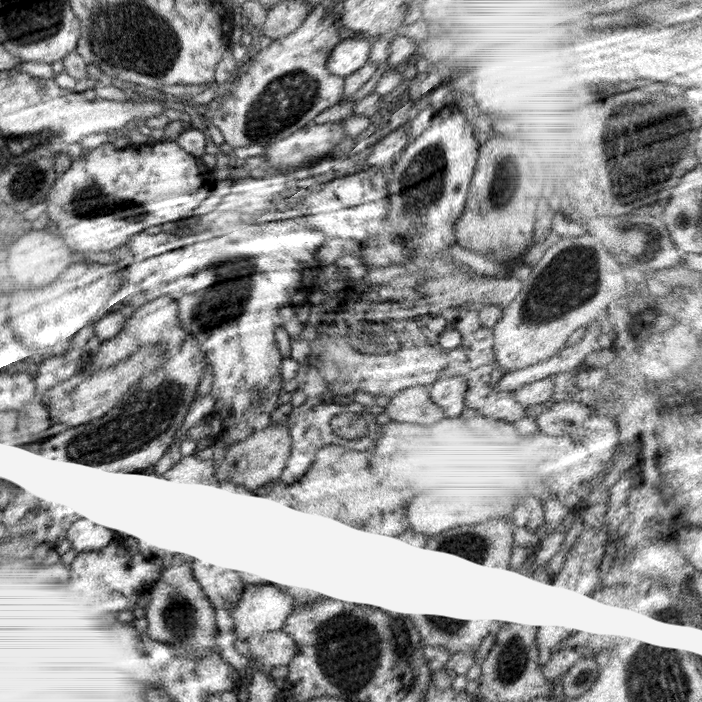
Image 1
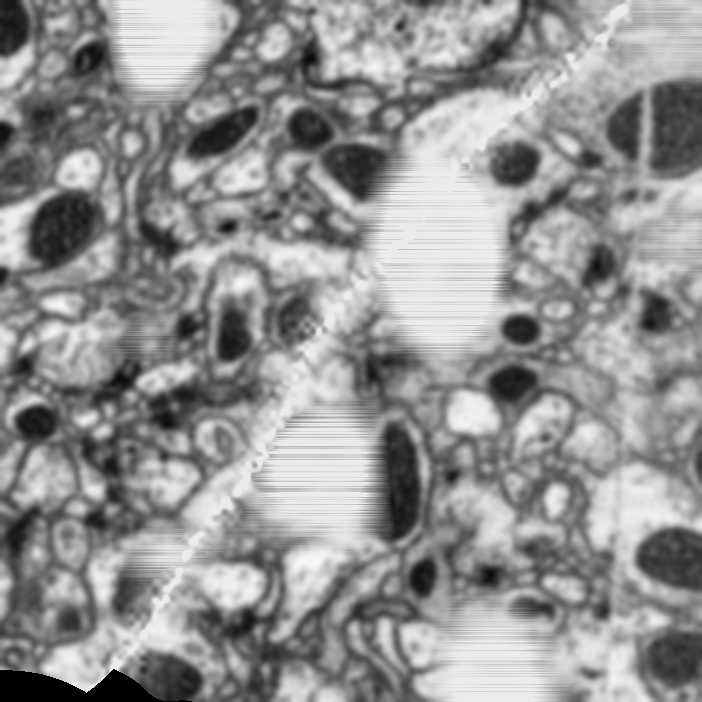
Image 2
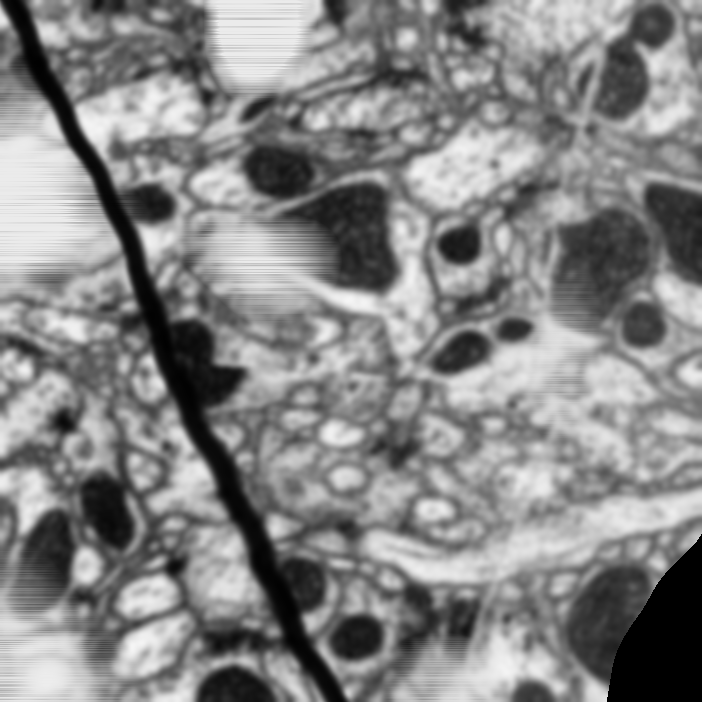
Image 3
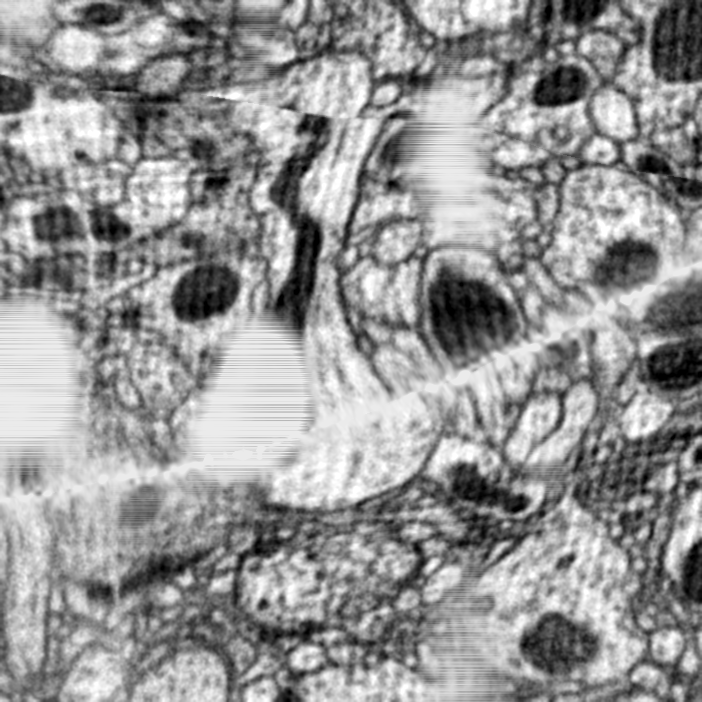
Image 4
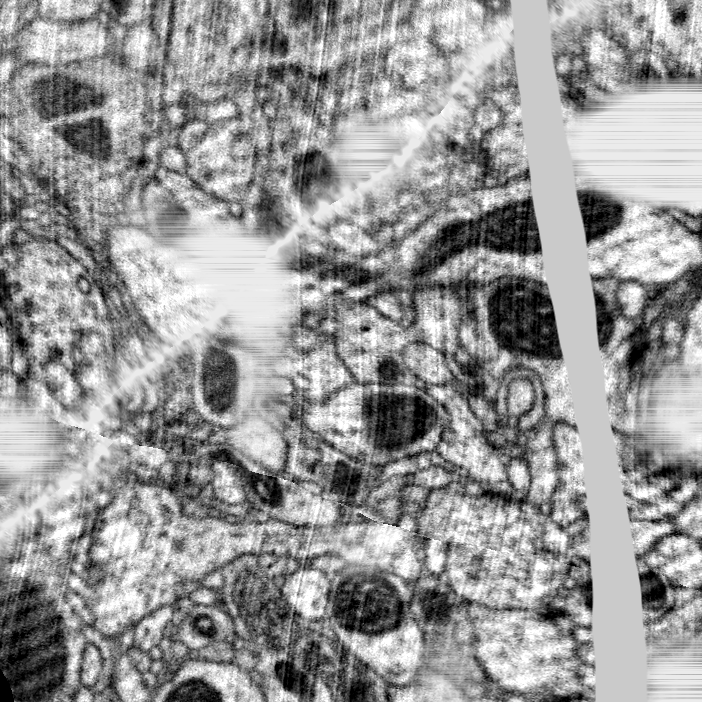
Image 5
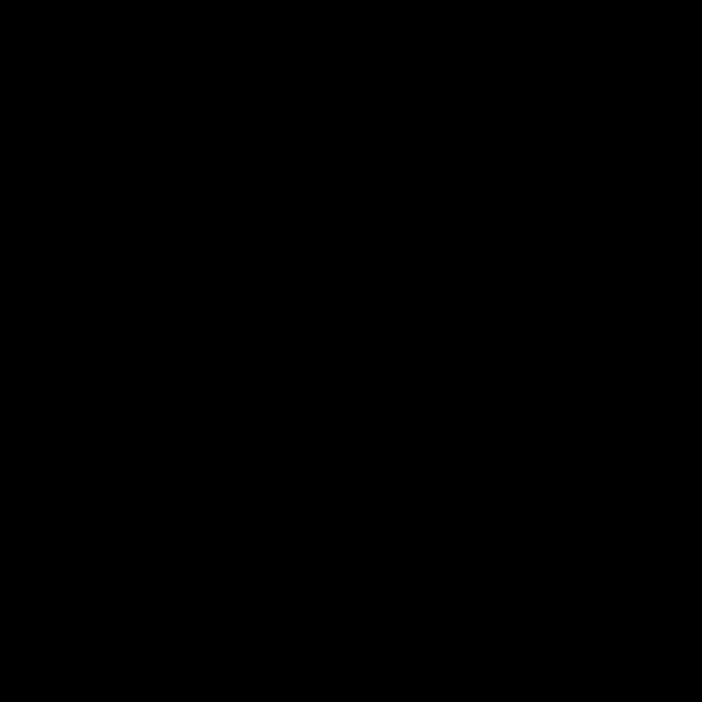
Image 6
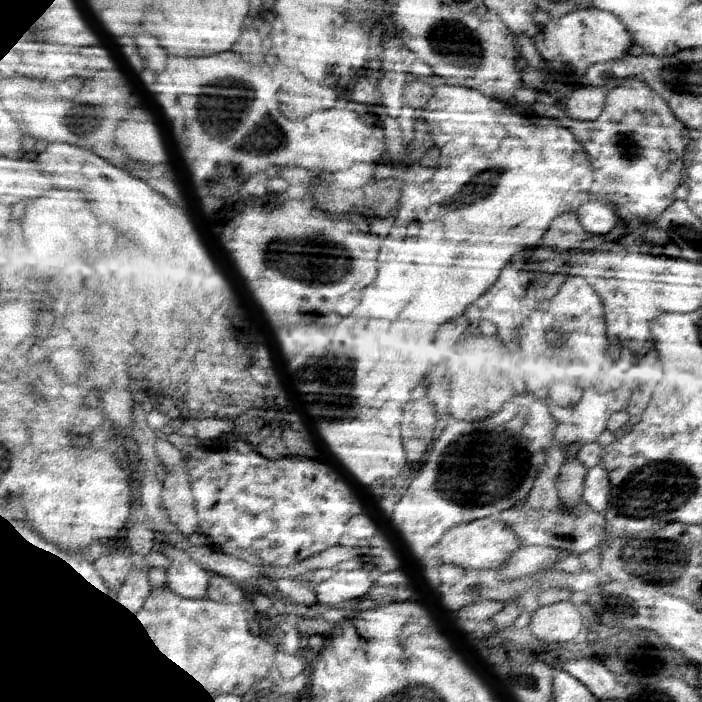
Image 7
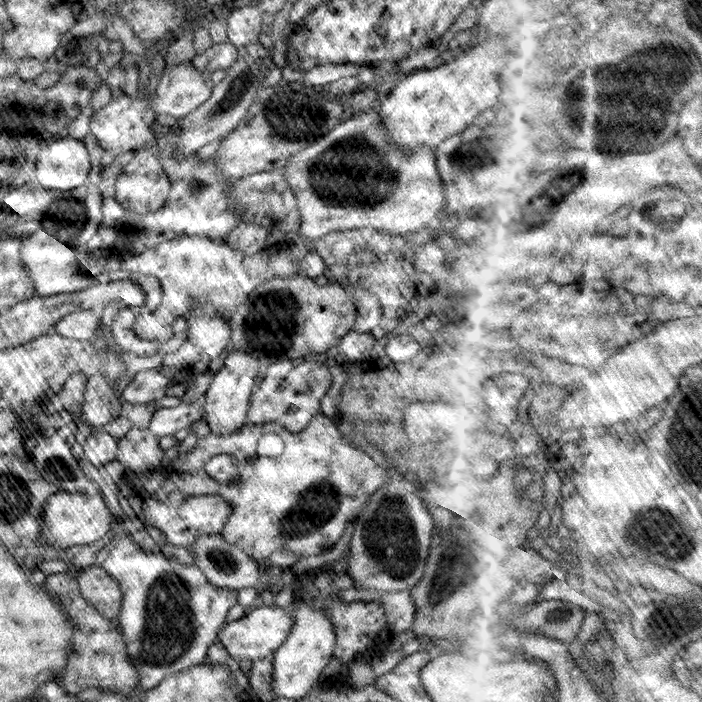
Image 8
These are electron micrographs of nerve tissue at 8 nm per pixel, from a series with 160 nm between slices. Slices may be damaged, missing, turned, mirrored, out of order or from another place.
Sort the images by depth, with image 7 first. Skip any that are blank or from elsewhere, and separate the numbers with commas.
7, 4, 5, 2, 8, 3, 1

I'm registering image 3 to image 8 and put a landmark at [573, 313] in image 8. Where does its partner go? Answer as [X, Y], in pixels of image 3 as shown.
[526, 459]

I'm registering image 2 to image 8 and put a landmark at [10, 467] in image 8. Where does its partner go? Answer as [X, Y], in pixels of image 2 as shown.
[0, 418]

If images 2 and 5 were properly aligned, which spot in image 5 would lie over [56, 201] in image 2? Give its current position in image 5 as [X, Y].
[335, 607]

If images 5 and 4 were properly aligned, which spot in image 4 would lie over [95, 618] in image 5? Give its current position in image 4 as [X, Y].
[598, 662]

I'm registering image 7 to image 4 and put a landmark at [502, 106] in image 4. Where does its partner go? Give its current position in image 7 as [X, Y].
[674, 312]

